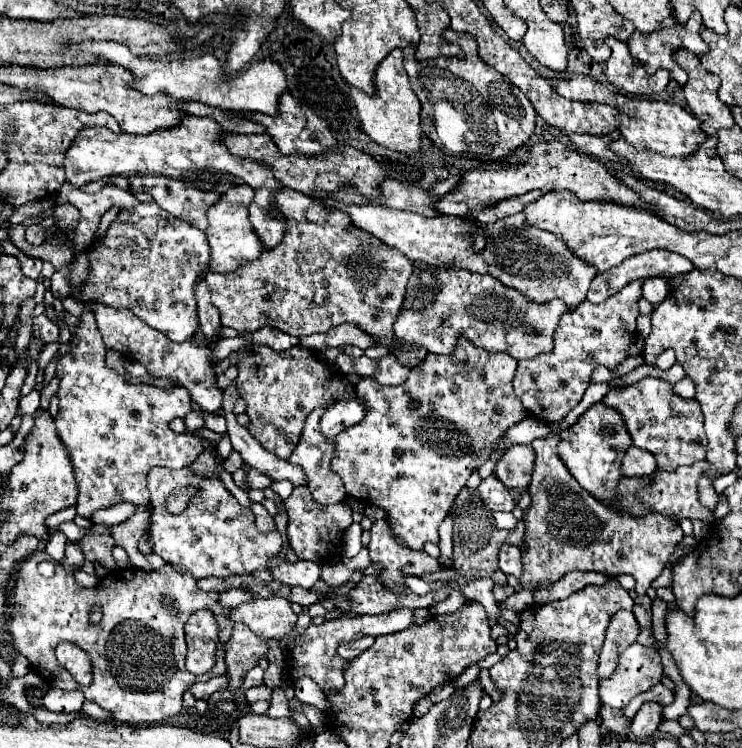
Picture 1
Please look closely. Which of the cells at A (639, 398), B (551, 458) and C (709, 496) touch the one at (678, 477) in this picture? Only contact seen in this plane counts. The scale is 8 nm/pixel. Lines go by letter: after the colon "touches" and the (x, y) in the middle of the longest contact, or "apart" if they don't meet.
A: touches (679, 466)
B: touches (664, 515)
C: touches (699, 496)

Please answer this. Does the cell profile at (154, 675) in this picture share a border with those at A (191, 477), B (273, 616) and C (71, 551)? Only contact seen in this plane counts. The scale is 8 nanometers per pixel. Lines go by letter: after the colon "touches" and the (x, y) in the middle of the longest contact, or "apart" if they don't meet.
A: touches (192, 576)
B: touches (230, 617)
C: touches (65, 570)

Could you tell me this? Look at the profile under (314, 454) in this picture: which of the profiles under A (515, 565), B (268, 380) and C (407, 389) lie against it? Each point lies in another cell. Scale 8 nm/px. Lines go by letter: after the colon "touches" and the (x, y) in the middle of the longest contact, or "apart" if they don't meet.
A: apart
B: touches (302, 429)
C: touches (336, 473)

